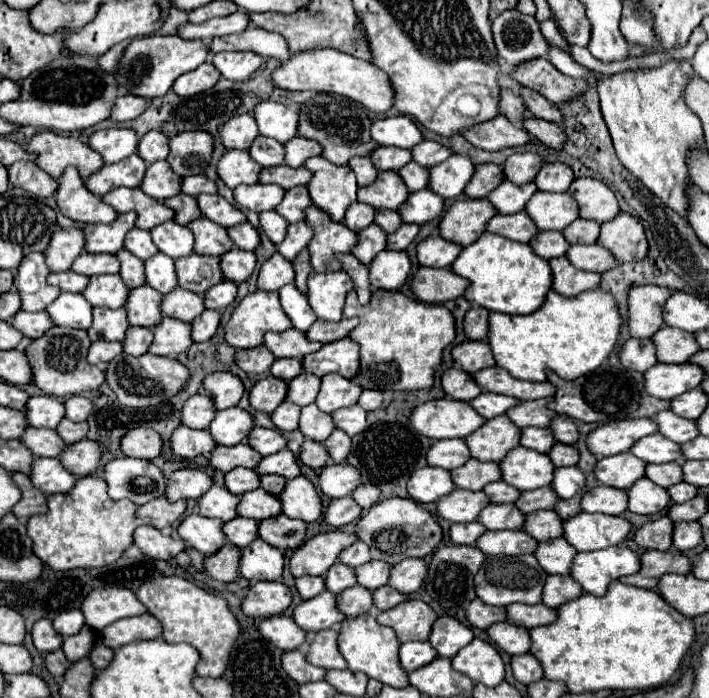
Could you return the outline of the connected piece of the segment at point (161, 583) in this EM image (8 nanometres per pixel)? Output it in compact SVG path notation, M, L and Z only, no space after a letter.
M178 576L152 578L138 588L136 596L146 606L146 610L162 624L162 638L166 642L186 642L198 648L200 662L196 666L196 676L220 678L224 674L232 644L240 634L238 620L228 610L226 600L222 600L220 596L212 596L196 584Z

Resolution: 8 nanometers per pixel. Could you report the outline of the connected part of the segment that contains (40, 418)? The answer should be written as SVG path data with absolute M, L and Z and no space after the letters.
M32 396L26 404L26 418L28 424L34 428L56 428L58 422L64 418L64 404L54 396Z

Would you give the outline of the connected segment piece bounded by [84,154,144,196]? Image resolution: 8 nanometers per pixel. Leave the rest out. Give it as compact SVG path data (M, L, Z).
M132 154L116 164L110 166L104 164L100 172L94 172L84 184L92 194L102 196L118 186L136 188L142 178L144 178L144 160L138 154Z

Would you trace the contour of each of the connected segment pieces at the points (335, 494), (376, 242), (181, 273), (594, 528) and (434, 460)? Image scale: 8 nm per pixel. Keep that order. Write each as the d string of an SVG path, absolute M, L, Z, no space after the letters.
M332 462L322 468L318 484L328 498L344 498L350 496L354 488L360 484L360 472L350 464Z
M372 224L360 230L358 236L360 236L360 244L350 254L354 254L362 264L370 264L372 258L386 248L386 234L382 232L382 228Z
M200 254L178 258L176 276L178 276L178 284L188 284L182 288L198 294L204 294L206 290L192 290L192 288L210 288L224 278L220 270L220 260L214 256L200 256Z
M580 512L564 520L564 538L576 548L576 552L602 550L626 540L630 524L624 516L586 514Z
M436 440L428 448L428 466L440 466L444 470L454 470L470 458L470 452L464 440Z

